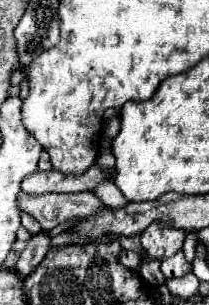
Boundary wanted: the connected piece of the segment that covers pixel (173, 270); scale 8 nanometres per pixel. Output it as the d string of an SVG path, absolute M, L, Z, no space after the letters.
M179 250L175 256L163 260L163 262L161 262L161 272L163 272L165 278L173 278L173 276L179 278L179 276L191 272L191 266L187 264L187 260L185 260L185 256L183 256L183 250Z

